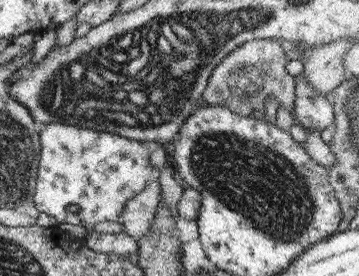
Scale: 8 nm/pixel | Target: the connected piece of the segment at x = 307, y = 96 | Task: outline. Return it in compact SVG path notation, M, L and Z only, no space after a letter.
M304 74L295 78L295 100L290 113L307 132L321 132L333 123L333 107L324 94L315 92Z

